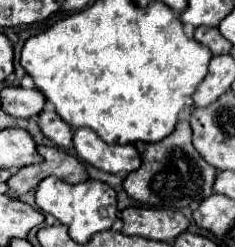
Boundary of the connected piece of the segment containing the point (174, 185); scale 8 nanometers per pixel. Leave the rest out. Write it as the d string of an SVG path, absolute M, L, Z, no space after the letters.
M187 120L177 122L177 128L165 136L165 140L153 142L153 144L143 144L137 142L135 148L141 154L141 168L131 172L123 180L125 192L139 200L145 206L153 208L171 208L179 210L183 206L189 206L191 202L201 202L213 192L213 182L217 176L217 170L209 166L199 152L191 144L191 126Z

